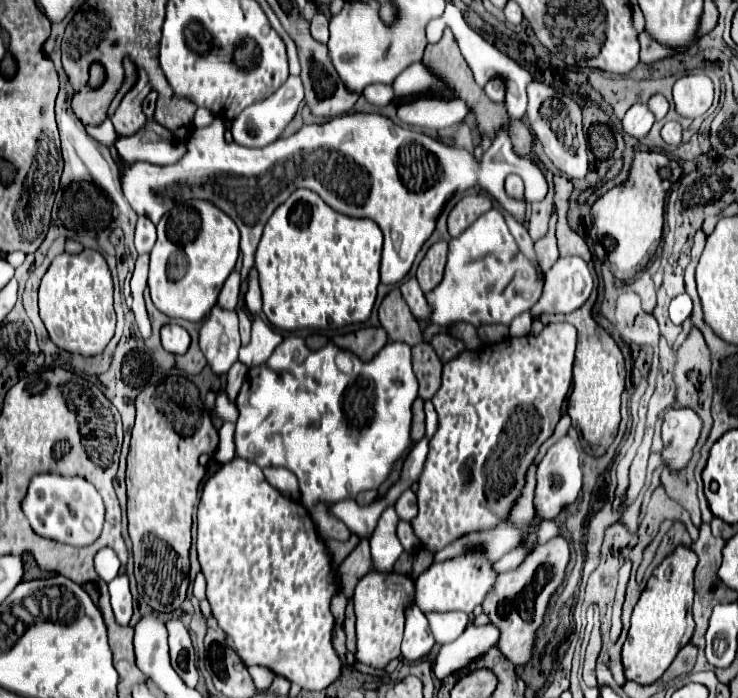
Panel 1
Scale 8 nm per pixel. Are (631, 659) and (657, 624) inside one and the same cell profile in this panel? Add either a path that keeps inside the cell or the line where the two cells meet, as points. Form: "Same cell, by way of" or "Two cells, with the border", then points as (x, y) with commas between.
Same cell, by way of (644, 641)

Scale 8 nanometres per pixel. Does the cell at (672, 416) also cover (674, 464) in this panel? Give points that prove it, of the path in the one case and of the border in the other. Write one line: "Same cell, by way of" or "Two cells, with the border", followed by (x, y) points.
Same cell, by way of (683, 420)

